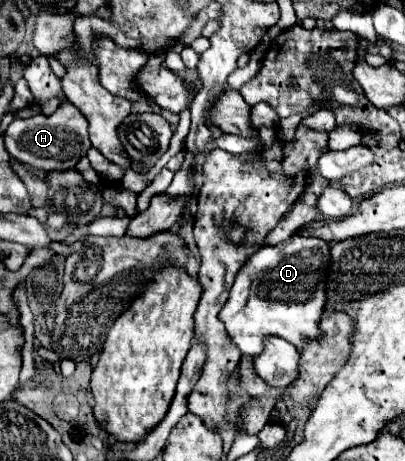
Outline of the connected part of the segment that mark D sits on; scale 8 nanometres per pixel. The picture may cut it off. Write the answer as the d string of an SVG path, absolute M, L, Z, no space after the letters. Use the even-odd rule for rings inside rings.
M299 234L275 246L263 246L247 258L247 264L235 276L229 300L219 312L219 320L241 354L257 356L269 334L285 338L295 346L307 344L307 338L321 338L319 320L327 300L323 278L327 278L329 260L327 242Z

